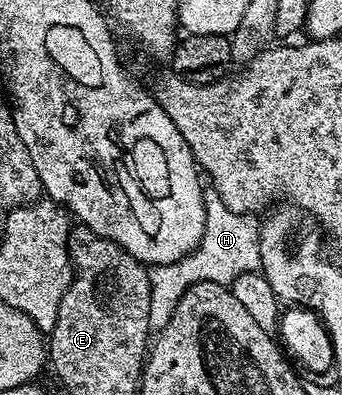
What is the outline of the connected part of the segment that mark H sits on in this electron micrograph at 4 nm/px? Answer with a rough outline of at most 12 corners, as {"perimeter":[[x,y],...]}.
{"perimeter":[[216,190],[203,238],[148,269],[150,328],[169,322],[194,283],[231,285],[261,264],[260,225]]}

